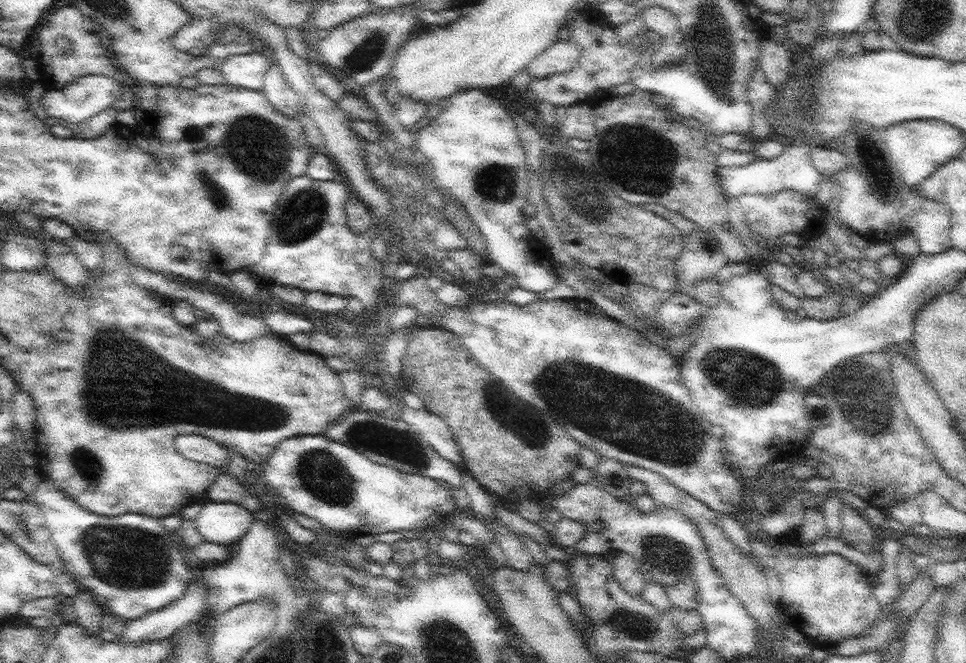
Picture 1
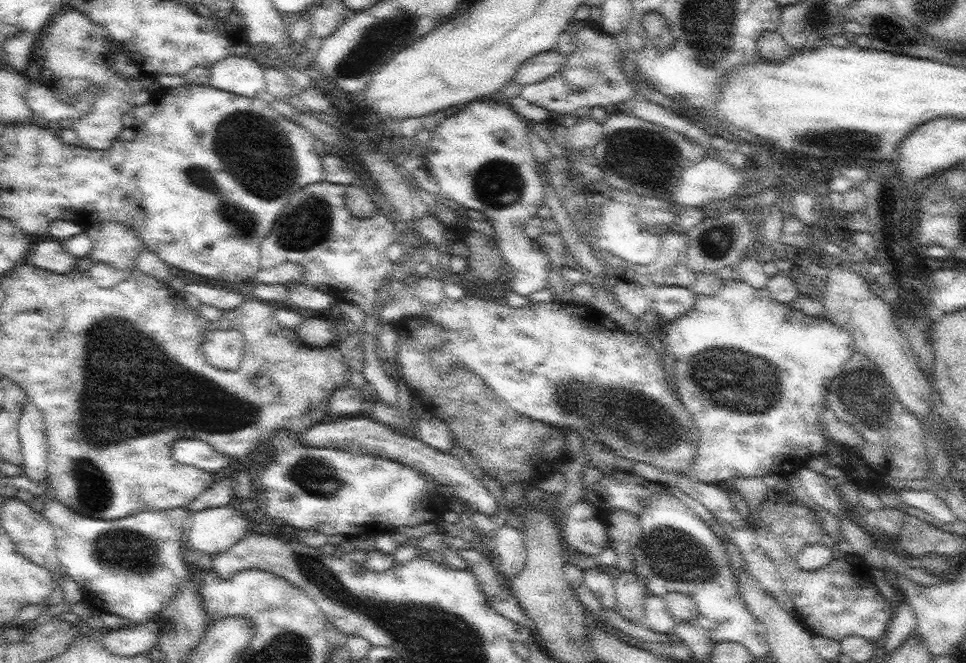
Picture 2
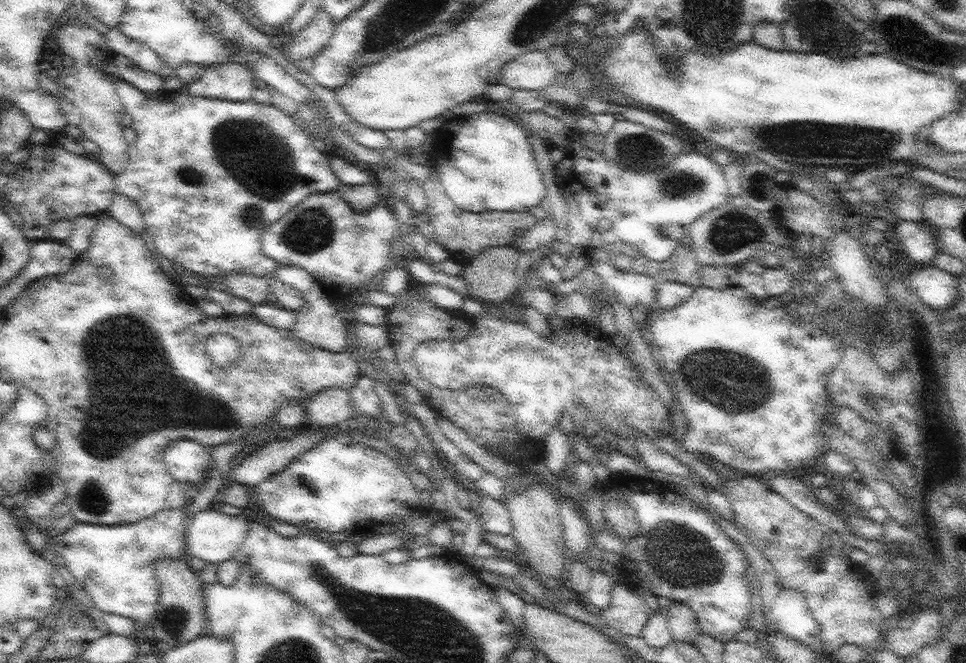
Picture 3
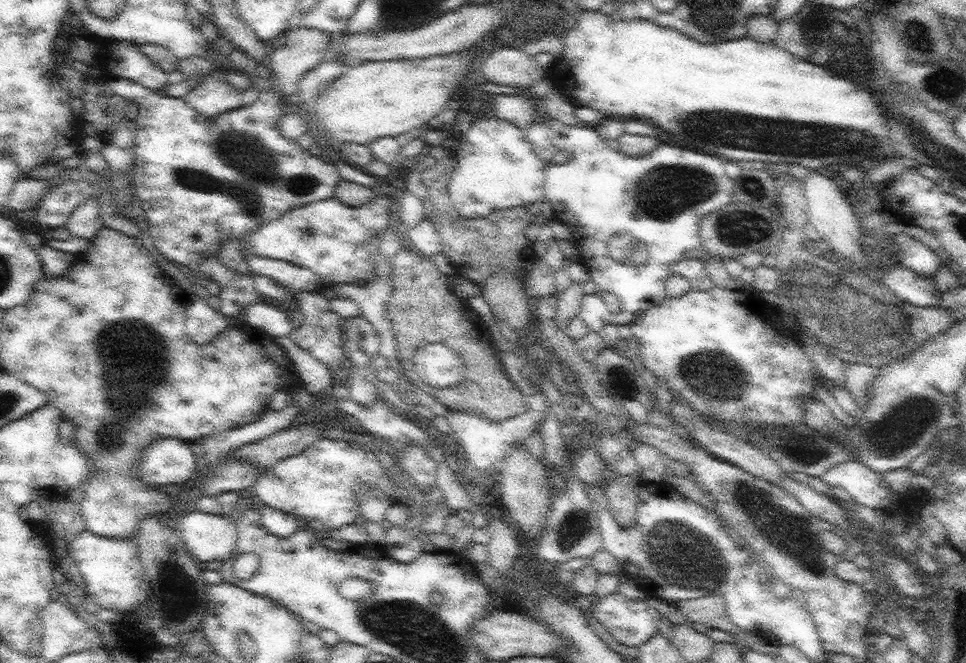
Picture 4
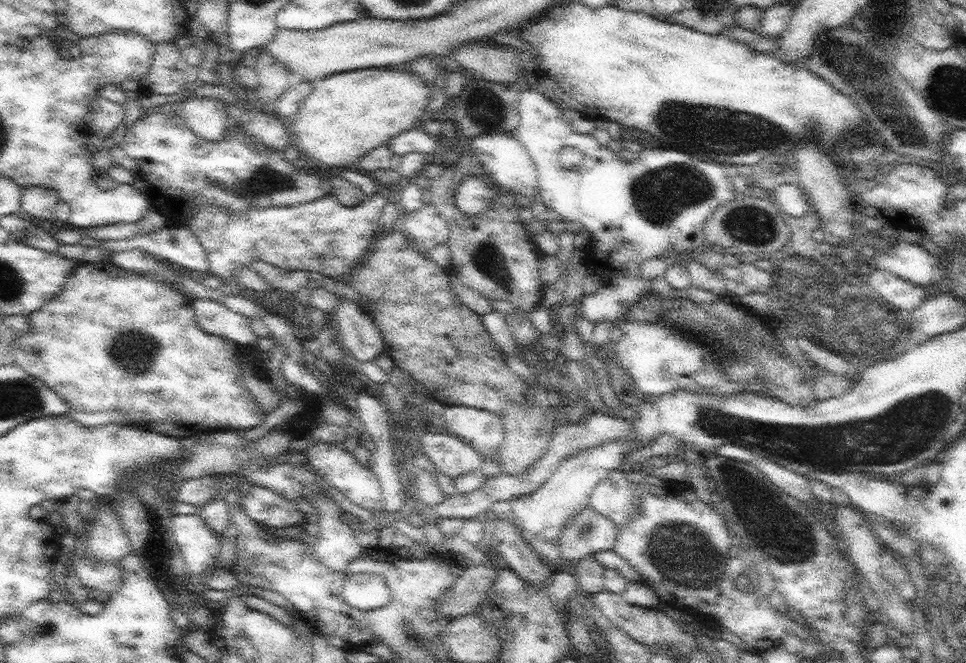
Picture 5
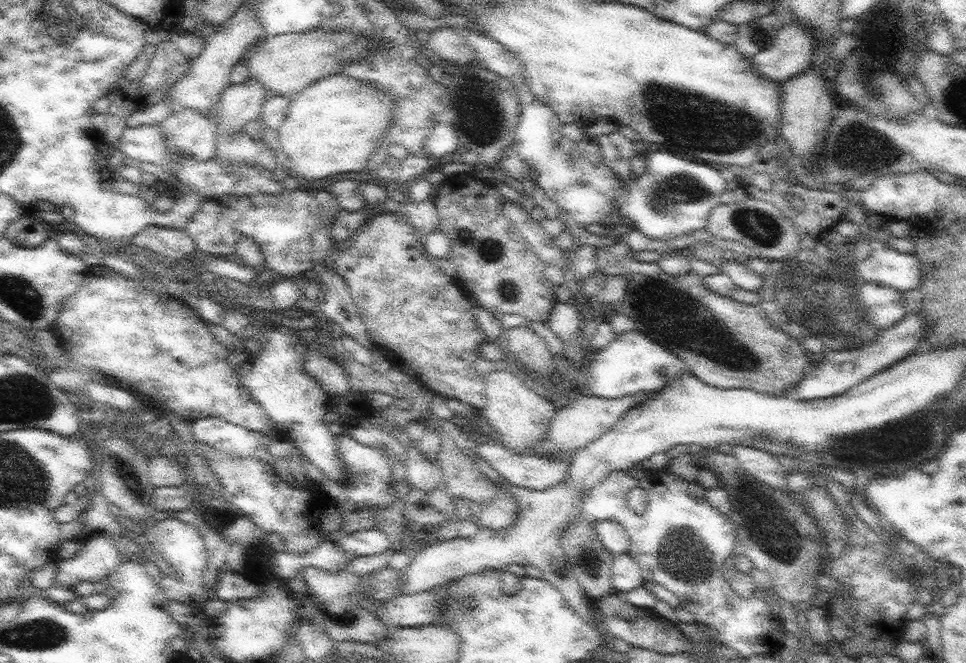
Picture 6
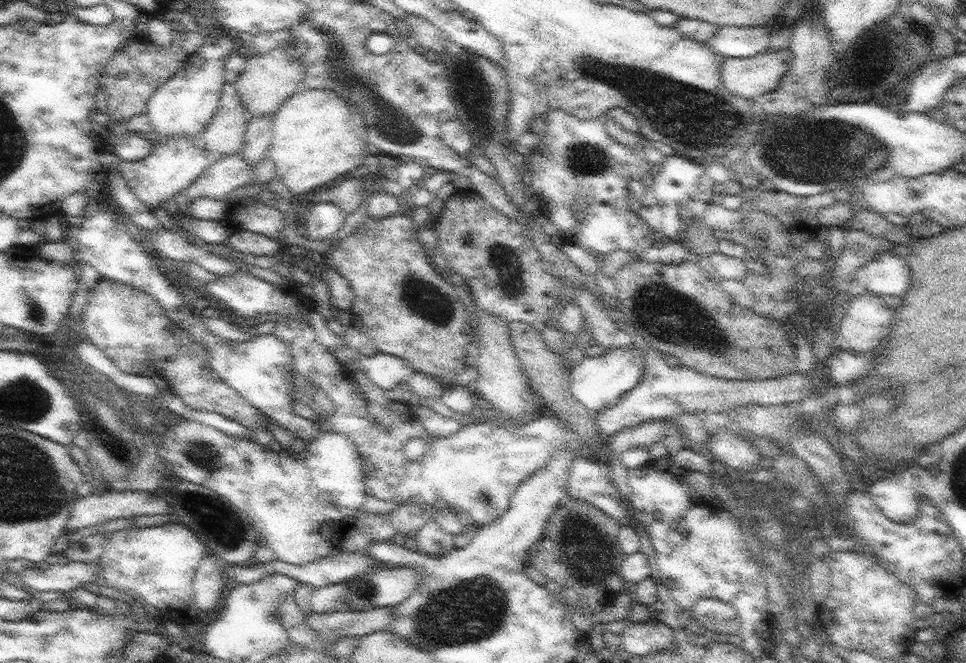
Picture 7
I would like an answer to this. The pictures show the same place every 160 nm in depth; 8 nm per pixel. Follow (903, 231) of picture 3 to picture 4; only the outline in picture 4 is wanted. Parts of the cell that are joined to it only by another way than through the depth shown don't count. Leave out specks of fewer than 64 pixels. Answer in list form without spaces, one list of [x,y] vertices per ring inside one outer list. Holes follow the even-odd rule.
[[[906,232],[896,234],[893,241],[897,244],[898,250],[902,250],[900,257],[903,265],[918,274],[934,278],[938,269],[944,264],[930,246],[926,246],[922,240],[918,240]]]

